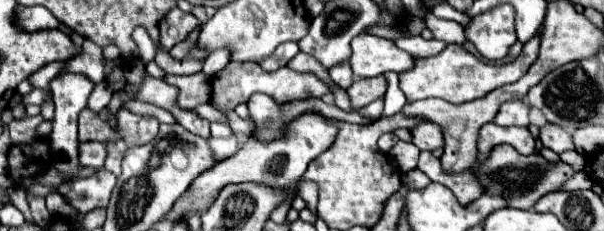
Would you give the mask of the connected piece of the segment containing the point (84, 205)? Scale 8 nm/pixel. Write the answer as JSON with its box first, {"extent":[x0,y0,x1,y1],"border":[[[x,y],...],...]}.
{"extent":[68,167,116,213],"border":[[[104,167],[100,171],[100,187],[96,185],[96,177],[76,179],[68,189],[70,205],[76,207],[80,213],[92,211],[96,207],[106,207],[114,183],[116,183],[116,177]]]}

